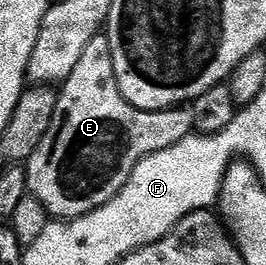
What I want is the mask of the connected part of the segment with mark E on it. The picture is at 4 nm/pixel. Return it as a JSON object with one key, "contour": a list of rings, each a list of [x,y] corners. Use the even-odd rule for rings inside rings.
{"contour":[[[104,32],[94,35],[82,50],[78,64],[63,81],[58,93],[60,99],[50,132],[42,136],[42,144],[38,144],[34,156],[26,163],[29,195],[38,199],[48,215],[56,220],[71,220],[93,214],[127,184],[134,168],[138,168],[143,158],[178,144],[178,140],[186,140],[186,136],[194,130],[191,109],[139,110],[128,103],[118,88],[114,56],[110,52],[108,35]]]}

